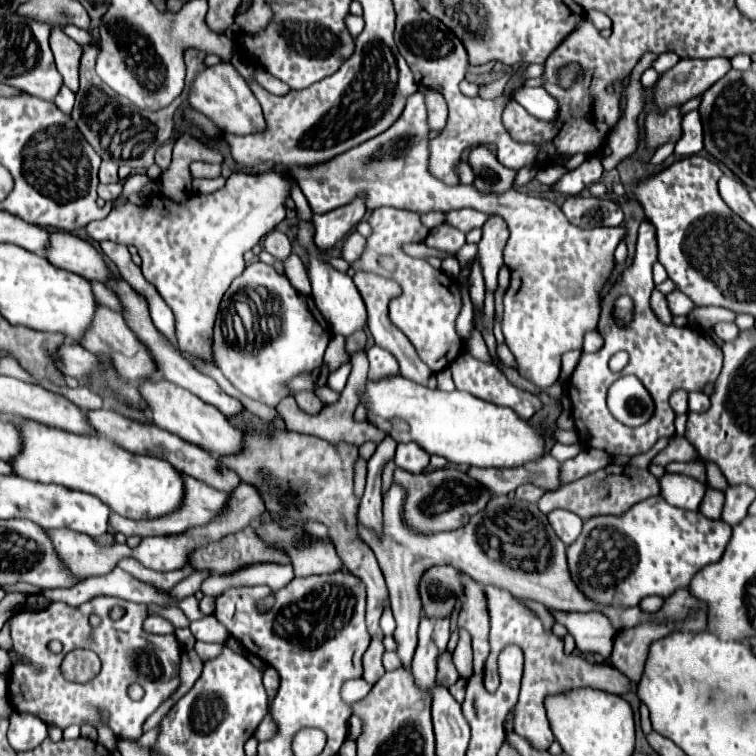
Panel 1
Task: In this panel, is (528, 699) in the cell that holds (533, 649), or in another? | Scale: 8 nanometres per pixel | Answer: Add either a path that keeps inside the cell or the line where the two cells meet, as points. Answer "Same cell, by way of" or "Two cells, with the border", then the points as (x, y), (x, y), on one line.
Same cell, by way of (530, 674)

